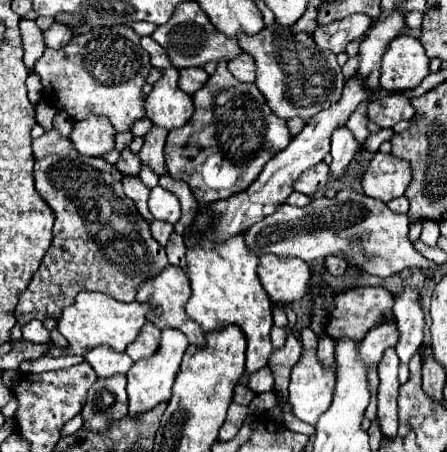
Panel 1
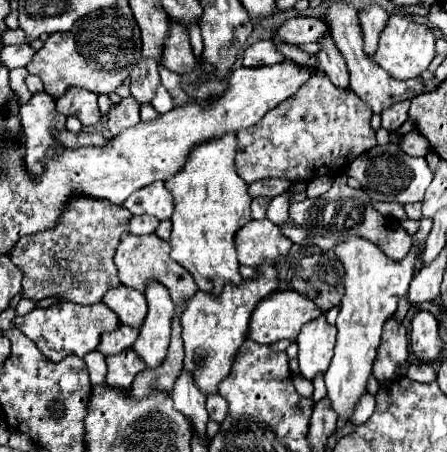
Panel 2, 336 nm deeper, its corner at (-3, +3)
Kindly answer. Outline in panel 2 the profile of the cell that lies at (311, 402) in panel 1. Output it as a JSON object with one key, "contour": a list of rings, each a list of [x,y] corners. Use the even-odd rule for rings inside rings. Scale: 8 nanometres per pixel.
{"contour":[[[326,316],[308,322],[298,338],[296,344],[300,346],[298,360],[300,360],[300,374],[312,380],[318,372],[328,370],[328,362],[334,356],[334,342],[336,342],[336,326],[326,322]]]}

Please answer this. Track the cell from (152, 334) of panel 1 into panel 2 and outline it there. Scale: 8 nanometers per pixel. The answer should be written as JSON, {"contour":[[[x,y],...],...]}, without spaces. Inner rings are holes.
{"contour":[[[116,286],[116,288],[110,288],[102,302],[114,310],[120,318],[122,324],[128,324],[128,326],[140,326],[140,322],[144,320],[144,314],[148,312],[146,308],[146,298],[142,292],[138,290],[132,290],[128,286]]]}

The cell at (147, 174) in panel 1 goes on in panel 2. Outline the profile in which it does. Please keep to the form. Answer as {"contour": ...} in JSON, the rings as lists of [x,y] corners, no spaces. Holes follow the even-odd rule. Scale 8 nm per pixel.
{"contour":[[[160,84],[158,88],[156,88],[156,94],[154,94],[154,98],[152,98],[152,102],[150,102],[160,114],[164,114],[164,112],[170,112],[172,108],[174,108],[174,102],[172,102],[172,96],[168,94],[168,90]]]}

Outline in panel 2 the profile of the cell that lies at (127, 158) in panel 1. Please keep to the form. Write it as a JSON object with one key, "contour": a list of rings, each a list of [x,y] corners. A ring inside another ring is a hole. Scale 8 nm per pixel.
{"contour":[[[132,96],[122,98],[118,104],[112,104],[112,108],[108,112],[108,128],[110,128],[112,136],[116,136],[122,130],[138,124],[140,122],[138,110],[140,110],[140,106]]]}

